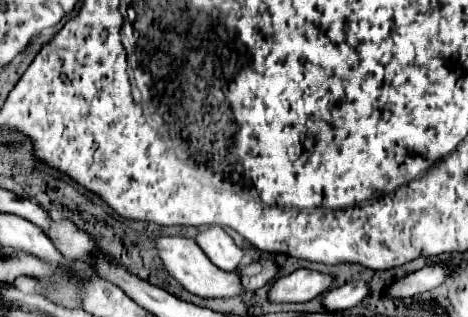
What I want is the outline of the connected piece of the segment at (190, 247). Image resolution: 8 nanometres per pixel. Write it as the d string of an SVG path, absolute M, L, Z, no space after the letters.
M159 236L159 238L155 238L153 244L155 244L157 256L163 260L169 276L173 276L191 294L197 294L203 298L227 298L227 296L237 296L241 292L241 282L239 282L237 272L219 270L213 262L209 262L205 252L201 252L201 248L197 248L197 244L193 244L193 238Z

